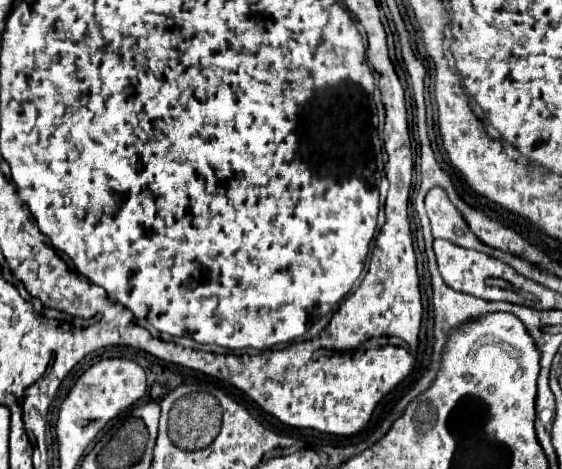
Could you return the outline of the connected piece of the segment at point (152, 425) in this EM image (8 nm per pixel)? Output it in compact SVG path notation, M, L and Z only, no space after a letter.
M147 403L143 407L137 407L131 411L131 415L137 415L139 419L143 419L143 423L149 431L149 439L157 435L157 423L159 423L159 405L157 403Z

